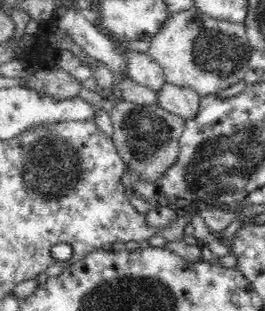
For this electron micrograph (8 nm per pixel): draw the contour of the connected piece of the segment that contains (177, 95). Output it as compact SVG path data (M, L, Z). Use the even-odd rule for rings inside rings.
M169 82L158 92L158 104L164 110L189 122L200 110L201 97L187 87L180 87Z

